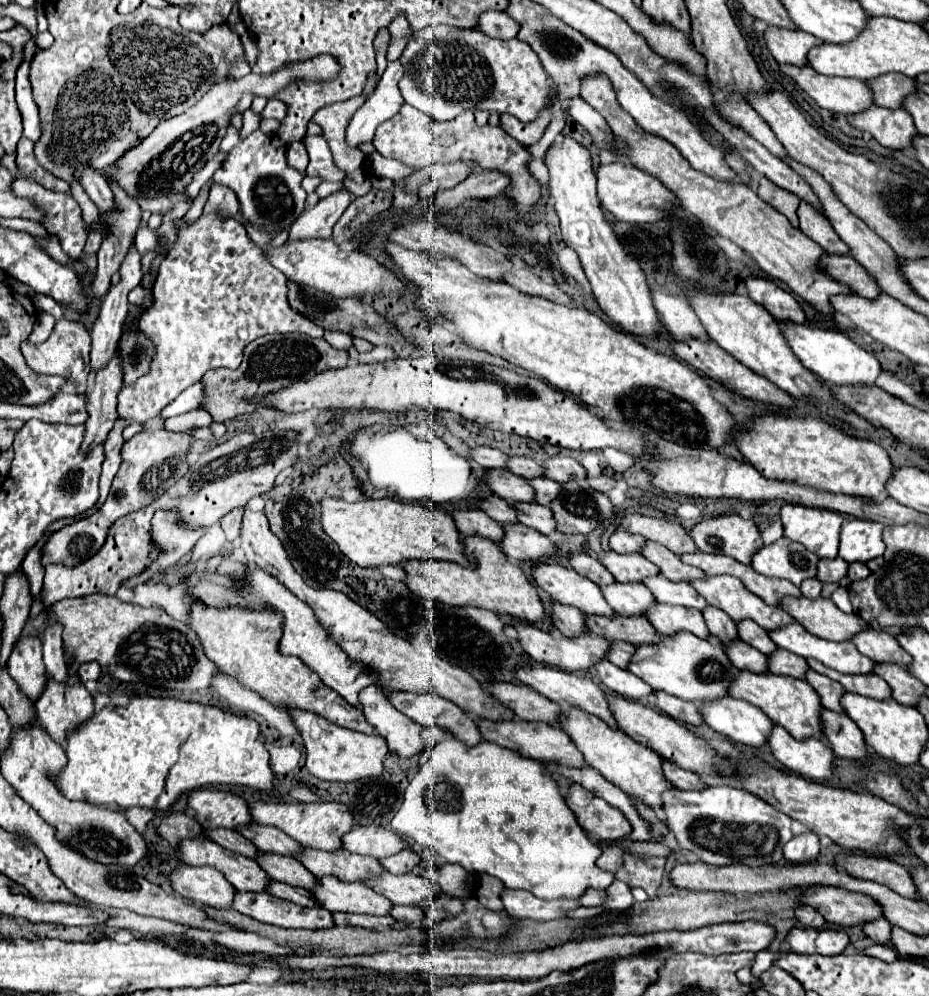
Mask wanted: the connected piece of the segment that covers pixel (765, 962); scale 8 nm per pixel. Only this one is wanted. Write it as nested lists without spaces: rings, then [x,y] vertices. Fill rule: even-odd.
[[[770,949],[758,951],[756,957],[754,957],[754,961],[752,961],[752,973],[754,973],[756,977],[760,977],[760,973],[768,971],[780,955],[782,955],[782,951],[770,951]]]

